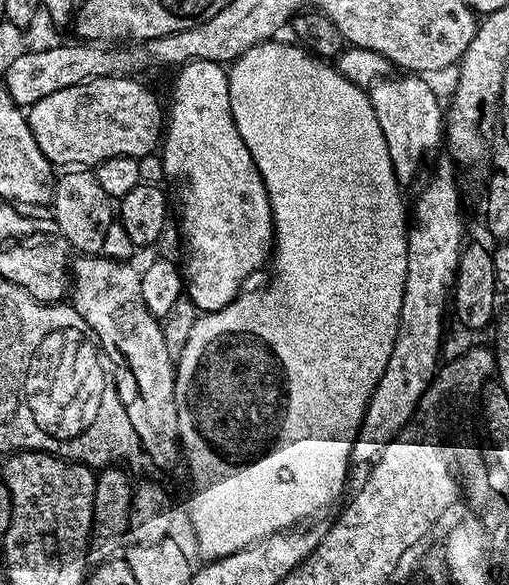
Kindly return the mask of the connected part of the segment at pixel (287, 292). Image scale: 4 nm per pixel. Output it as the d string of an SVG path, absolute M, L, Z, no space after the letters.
M270 39L253 45L227 69L233 118L239 127L239 135L243 135L243 143L247 143L247 151L251 151L253 162L261 172L273 208L273 278L262 289L246 288L221 309L202 312L182 345L182 353L175 358L173 370L179 440L184 464L189 464L189 477L193 480L193 494L185 509L189 512L197 545L209 559L226 557L229 553L244 549L246 545L252 545L258 537L267 537L280 529L292 529L306 519L316 518L313 516L320 509L327 508L344 491L355 434L361 428L369 396L375 391L391 358L407 274L407 205L401 202L403 189L393 170L387 139L383 139L383 131L379 127L379 119L375 119L368 92L354 81L349 81L328 60L306 51L300 44L280 45L278 41Z

